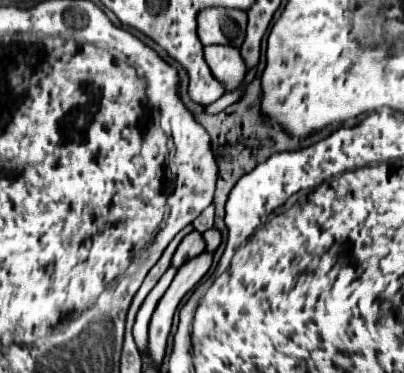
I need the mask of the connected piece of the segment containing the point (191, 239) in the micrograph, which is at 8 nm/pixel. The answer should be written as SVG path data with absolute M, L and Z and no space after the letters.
M191 232L183 238L183 242L179 244L173 260L171 260L171 266L173 268L179 268L183 266L187 260L199 256L201 252L205 252L205 242L203 242L203 236L199 232Z

